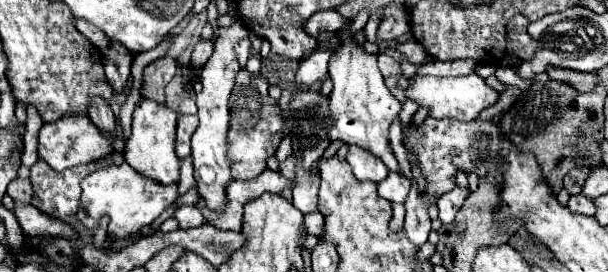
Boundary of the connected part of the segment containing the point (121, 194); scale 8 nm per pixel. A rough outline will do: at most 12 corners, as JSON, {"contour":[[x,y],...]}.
{"contour":[[127,163],[87,175],[81,225],[111,219],[113,241],[139,233],[177,199],[177,185]]}

